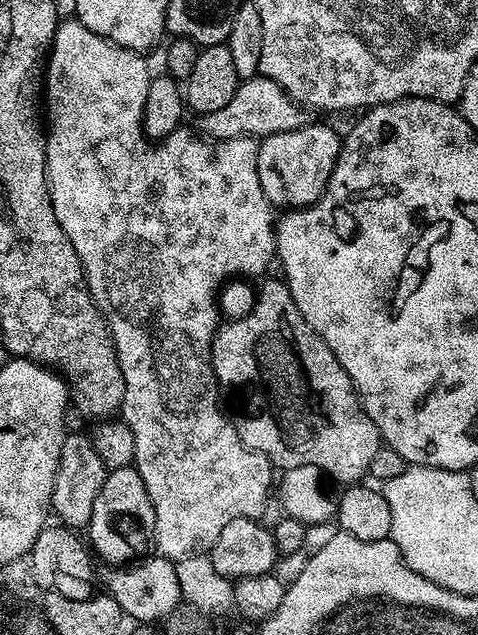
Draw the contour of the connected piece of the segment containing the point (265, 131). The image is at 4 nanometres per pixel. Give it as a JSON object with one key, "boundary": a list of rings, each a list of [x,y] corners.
{"boundary":[[[256,76],[240,81],[233,100],[217,112],[198,115],[198,133],[208,140],[229,140],[230,138],[254,138],[262,140],[277,132],[293,132],[308,125],[309,114],[304,107],[293,101],[273,80]]]}

